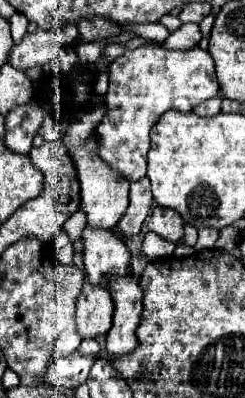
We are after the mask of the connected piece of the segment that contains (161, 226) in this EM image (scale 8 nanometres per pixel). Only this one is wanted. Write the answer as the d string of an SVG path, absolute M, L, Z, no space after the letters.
M155 207L153 215L149 217L149 229L153 233L157 233L159 237L163 237L167 241L173 241L173 243L183 239L183 227L185 227L185 221L173 209Z

